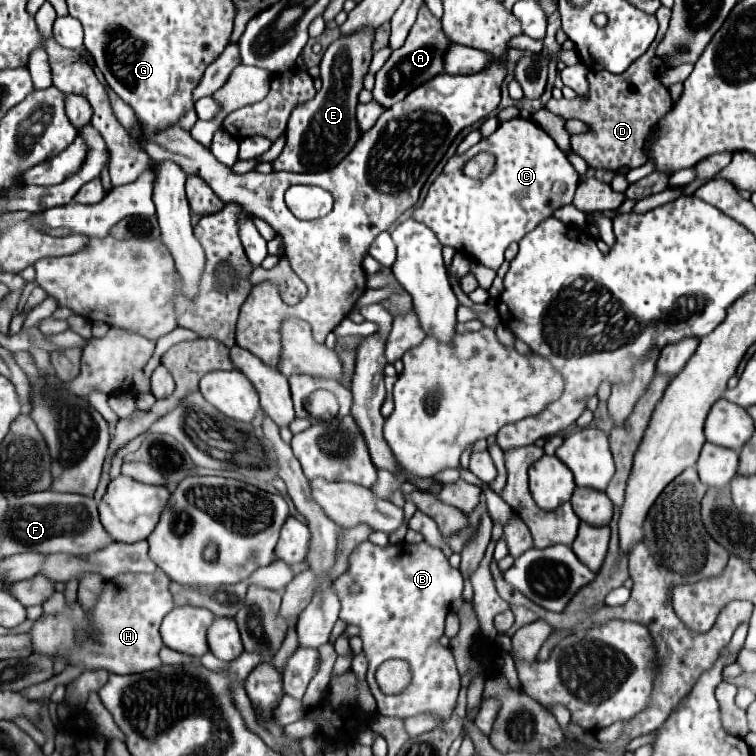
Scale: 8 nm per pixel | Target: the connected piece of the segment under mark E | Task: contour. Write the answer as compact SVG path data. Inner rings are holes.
M356 33L352 37L338 37L324 53L320 63L322 89L308 103L298 105L288 121L288 141L284 151L272 161L276 171L290 173L318 173L336 167L360 139L360 127L356 125L356 105L362 81L372 61L374 33ZM308 127L308 145L306 145Z

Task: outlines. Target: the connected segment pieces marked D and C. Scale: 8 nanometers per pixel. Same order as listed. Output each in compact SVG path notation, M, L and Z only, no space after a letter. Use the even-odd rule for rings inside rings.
M660 7L656 11L656 19L660 23L658 35L654 43L648 47L648 51L638 57L628 71L619 75L608 71L594 71L588 73L590 81L590 97L588 101L582 101L580 97L568 101L568 99L550 99L546 103L546 109L550 113L556 113L564 119L580 119L588 125L586 133L572 135L572 149L588 161L592 169L620 169L620 167L640 167L642 165L642 143L652 127L652 123L660 121L664 113L668 113L668 107L672 107L670 91L664 87L658 79L658 73L652 71L650 61L656 57L656 47L662 41L668 21L670 21L670 9Z
M514 117L500 123L490 137L482 139L466 153L454 155L430 185L424 203L414 209L412 219L428 225L442 245L460 253L466 251L472 261L498 271L504 263L506 247L530 233L538 221L544 221L544 205L572 203L578 181L578 173L566 155L556 149L552 137L532 119ZM480 151L490 151L496 157L496 169L484 181L470 179L462 173L468 157Z

